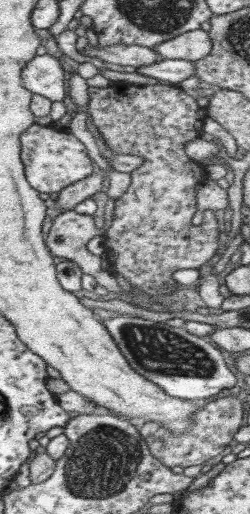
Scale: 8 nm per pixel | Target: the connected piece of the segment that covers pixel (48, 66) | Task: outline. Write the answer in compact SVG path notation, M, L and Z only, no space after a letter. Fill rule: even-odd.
M50 54L34 57L22 69L22 84L32 95L42 95L50 99L50 102L62 102L68 93L64 86L64 62Z

